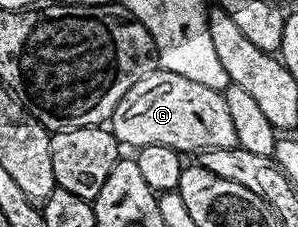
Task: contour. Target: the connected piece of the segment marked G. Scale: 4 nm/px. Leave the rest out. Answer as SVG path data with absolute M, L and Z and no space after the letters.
M157 69L142 81L137 81L130 93L118 101L110 120L112 136L125 148L139 149L146 145L166 145L181 153L230 149L238 144L238 133L234 133L234 121L226 106L223 91L209 89L182 77L182 73L170 73Z

